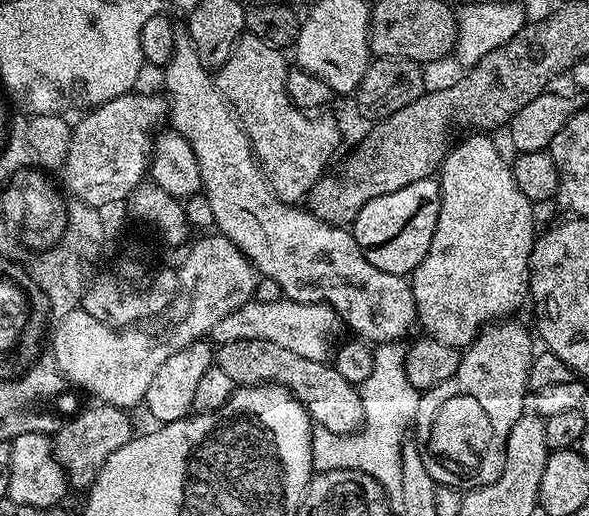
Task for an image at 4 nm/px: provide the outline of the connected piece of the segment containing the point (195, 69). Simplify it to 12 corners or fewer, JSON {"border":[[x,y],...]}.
{"border":[[189,33],[164,67],[214,226],[294,302],[405,339],[409,281],[281,202]]}

